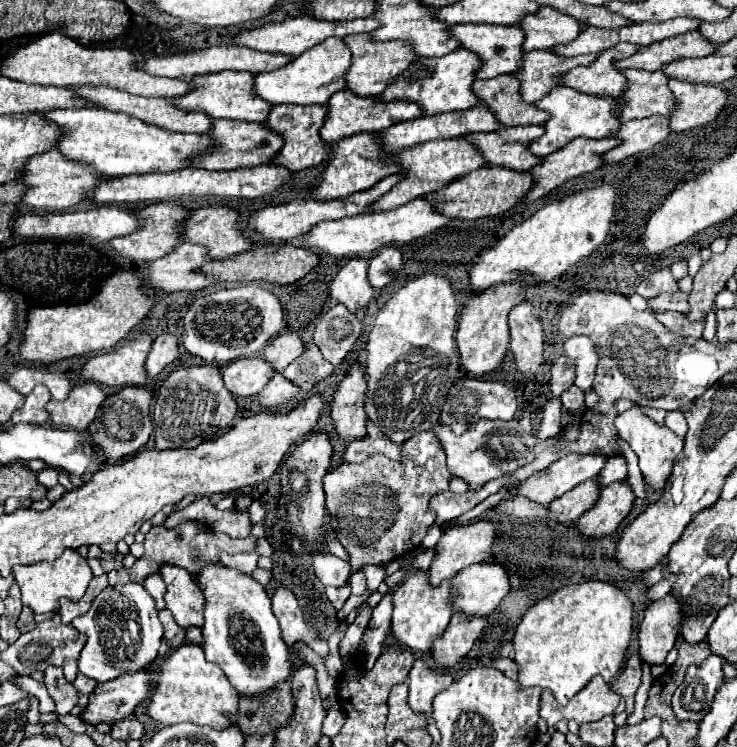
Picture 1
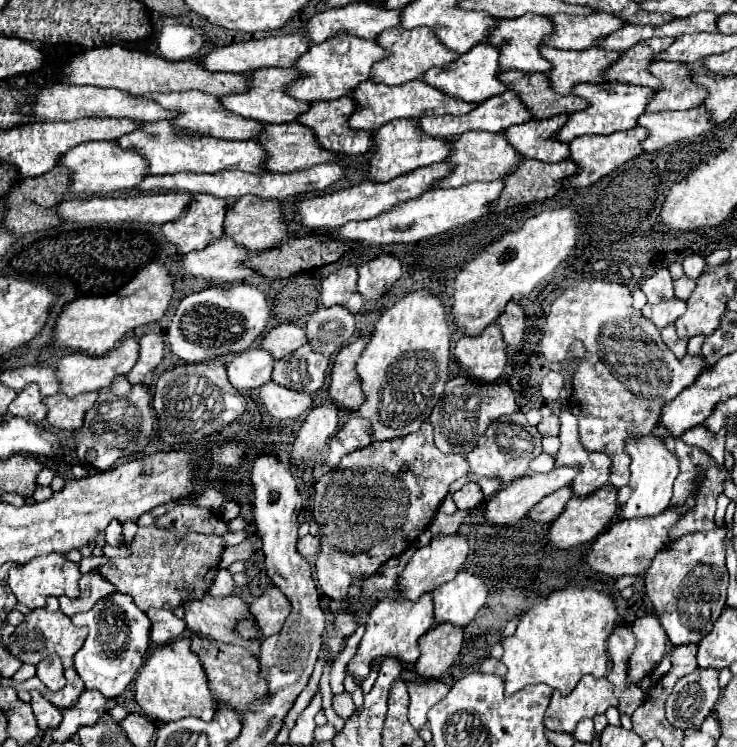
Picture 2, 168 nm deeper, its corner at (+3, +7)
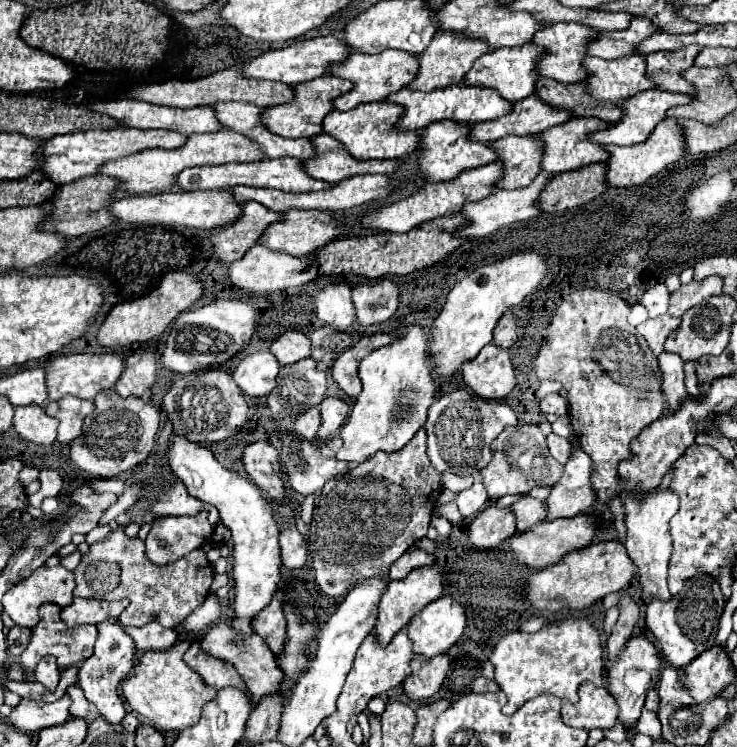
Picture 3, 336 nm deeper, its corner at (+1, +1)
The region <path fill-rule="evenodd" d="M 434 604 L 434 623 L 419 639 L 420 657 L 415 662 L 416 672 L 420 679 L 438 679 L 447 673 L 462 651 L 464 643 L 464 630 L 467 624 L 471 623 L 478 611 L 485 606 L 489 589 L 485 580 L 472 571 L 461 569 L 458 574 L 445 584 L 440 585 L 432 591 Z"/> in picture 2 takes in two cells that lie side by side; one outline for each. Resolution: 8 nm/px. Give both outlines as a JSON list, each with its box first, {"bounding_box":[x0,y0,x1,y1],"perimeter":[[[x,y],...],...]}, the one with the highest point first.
[{"bounding_box":[431,569,489,627],"perimeter":[[[461,569],[450,582],[431,594],[435,625],[451,623],[455,627],[467,627],[485,606],[489,589],[478,573]]]},{"bounding_box":[415,623,463,679],"perimeter":[[[451,623],[434,625],[419,639],[420,657],[415,662],[420,679],[438,679],[447,673],[462,651],[463,627]]]}]

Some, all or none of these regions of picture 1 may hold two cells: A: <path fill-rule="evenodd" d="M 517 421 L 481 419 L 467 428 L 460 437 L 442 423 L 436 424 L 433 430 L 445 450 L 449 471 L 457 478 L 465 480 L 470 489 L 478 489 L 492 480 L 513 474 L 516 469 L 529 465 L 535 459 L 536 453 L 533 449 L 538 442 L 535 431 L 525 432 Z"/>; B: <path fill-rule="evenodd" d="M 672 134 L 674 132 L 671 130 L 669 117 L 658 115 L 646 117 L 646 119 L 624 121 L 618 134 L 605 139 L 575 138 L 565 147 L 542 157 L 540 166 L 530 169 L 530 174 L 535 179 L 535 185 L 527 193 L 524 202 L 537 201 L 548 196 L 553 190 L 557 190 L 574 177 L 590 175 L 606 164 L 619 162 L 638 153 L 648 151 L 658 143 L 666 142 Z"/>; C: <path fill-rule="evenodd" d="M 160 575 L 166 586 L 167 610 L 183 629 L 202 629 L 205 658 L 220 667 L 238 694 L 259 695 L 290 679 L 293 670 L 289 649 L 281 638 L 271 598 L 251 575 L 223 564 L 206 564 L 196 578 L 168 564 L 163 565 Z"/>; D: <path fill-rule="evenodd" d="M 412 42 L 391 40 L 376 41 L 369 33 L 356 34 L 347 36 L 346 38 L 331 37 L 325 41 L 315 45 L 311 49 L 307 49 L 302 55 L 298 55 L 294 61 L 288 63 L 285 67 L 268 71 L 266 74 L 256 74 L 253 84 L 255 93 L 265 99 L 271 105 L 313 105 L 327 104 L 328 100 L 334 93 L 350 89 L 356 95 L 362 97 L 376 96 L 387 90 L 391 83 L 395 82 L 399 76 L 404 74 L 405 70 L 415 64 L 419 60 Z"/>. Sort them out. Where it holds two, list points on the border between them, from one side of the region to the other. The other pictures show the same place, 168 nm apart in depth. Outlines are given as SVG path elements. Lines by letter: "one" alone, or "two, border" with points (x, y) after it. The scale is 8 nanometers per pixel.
A: one
B: two, border (613, 136), (619, 137), (621, 141), (603, 156), (603, 160), (606, 163)
C: two, border (196, 578), (195, 581), (202, 591), (205, 600), (202, 628)
D: two, border (344, 38), (351, 53), (350, 66), (345, 75), (348, 87)

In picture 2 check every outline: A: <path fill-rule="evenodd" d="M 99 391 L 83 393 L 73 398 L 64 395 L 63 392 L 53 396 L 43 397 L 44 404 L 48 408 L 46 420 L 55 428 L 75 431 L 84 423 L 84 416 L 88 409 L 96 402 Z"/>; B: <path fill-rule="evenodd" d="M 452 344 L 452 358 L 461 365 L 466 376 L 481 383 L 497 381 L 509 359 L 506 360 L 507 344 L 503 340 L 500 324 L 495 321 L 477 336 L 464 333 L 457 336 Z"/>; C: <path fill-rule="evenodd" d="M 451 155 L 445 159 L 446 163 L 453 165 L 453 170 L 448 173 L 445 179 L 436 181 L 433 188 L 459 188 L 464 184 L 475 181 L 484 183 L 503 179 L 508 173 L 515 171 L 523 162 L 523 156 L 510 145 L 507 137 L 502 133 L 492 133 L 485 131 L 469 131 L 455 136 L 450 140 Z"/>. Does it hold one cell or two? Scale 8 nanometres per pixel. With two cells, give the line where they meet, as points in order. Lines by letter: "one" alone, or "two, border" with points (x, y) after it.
A: one
B: one
C: one

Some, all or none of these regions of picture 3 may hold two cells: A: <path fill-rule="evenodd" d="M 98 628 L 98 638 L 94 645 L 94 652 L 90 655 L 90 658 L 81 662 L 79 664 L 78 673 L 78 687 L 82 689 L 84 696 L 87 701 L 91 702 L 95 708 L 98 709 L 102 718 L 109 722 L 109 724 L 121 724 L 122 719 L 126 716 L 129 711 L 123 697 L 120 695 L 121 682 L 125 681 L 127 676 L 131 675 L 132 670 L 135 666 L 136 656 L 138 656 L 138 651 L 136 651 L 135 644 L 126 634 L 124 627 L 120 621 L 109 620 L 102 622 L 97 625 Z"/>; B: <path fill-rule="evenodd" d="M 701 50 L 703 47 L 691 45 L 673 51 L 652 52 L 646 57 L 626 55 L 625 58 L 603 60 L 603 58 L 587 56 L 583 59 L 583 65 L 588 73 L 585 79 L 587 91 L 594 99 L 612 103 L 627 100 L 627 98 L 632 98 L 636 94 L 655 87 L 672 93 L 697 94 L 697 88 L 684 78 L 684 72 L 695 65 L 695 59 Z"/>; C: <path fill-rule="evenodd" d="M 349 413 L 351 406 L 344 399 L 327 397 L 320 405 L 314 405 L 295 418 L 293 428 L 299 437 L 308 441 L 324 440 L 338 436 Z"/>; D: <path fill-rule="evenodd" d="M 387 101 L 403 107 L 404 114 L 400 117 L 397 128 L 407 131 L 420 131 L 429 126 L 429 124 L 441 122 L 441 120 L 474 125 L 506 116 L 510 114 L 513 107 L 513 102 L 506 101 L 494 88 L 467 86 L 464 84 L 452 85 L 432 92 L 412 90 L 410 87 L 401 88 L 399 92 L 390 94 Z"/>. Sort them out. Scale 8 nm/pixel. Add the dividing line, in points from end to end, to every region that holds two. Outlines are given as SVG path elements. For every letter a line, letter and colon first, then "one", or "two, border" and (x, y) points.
A: one
B: two, border (645, 57), (645, 73), (654, 82), (655, 86)
C: two, border (319, 405), (321, 423), (317, 429), (316, 436), (318, 438)
D: one

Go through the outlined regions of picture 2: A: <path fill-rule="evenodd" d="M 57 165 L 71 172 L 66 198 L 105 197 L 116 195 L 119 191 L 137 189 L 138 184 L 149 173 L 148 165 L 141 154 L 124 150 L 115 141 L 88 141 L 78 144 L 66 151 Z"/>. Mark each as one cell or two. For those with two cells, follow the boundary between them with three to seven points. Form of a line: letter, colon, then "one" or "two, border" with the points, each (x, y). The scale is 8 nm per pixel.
A: one

